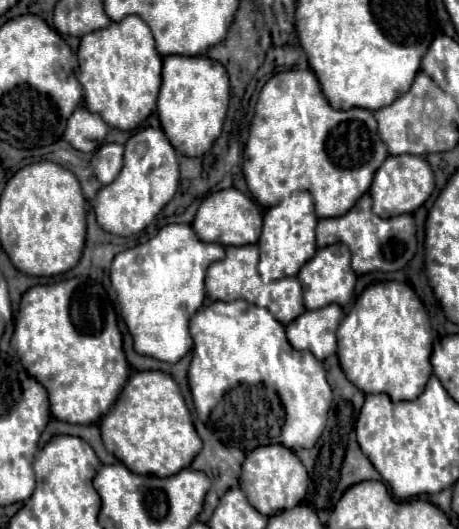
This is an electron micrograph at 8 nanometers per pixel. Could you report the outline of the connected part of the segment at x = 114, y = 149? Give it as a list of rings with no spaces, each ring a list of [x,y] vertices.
[[[118,143],[103,144],[103,148],[99,148],[99,152],[93,154],[91,166],[103,186],[113,182],[113,178],[119,174],[121,160],[123,160],[123,146]]]

